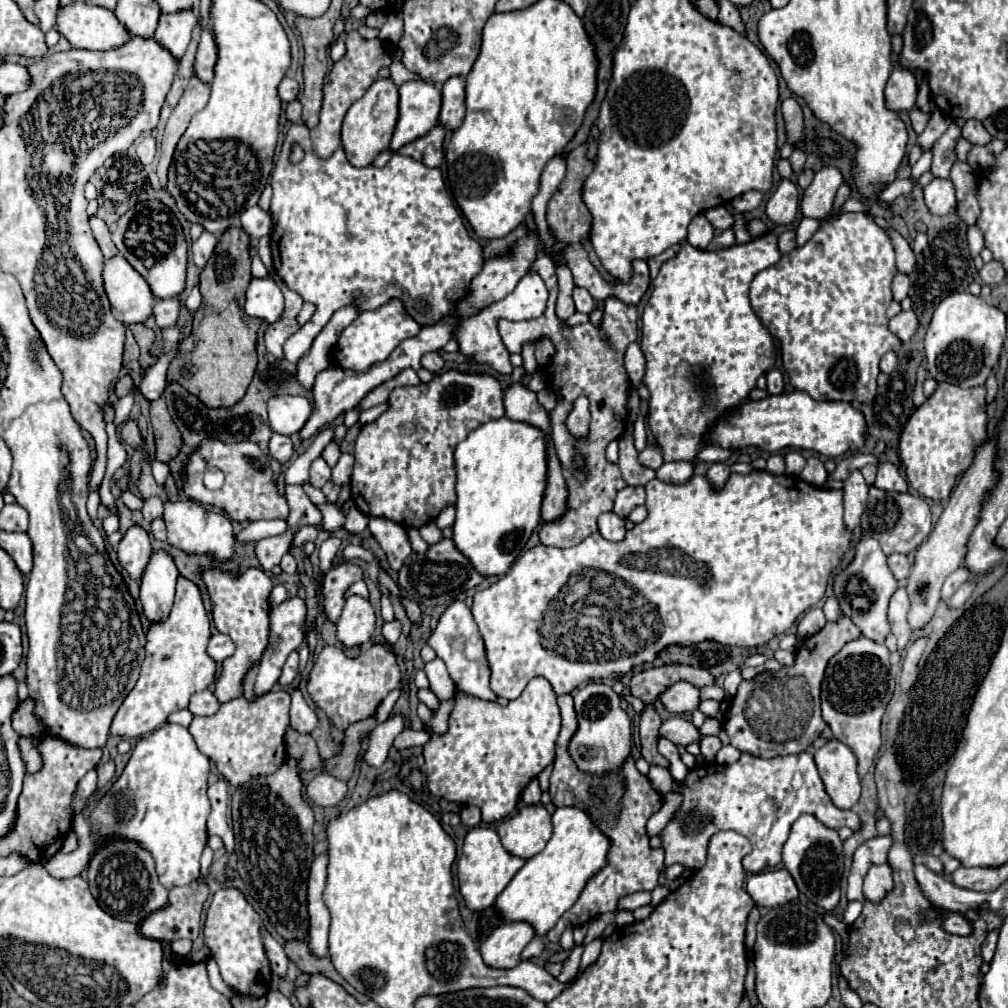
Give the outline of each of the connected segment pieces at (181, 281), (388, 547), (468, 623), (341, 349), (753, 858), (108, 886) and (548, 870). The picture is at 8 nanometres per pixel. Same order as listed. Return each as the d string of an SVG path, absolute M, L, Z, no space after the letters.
M161 201L137 203L123 217L119 217L117 229L113 231L113 243L117 245L119 255L123 255L131 263L131 267L149 283L153 297L167 299L167 297L179 297L183 293L183 289L185 289L185 269L187 269L187 243L185 243L181 223L169 211L169 207L165 207Z
M369 517L369 531L373 537L377 537L381 549L385 549L389 567L393 571L397 571L399 563L403 563L403 559L413 553L403 525L385 517Z
M453 601L445 613L439 617L437 627L433 629L429 641L427 641L437 657L441 657L447 665L447 671L451 675L451 679L455 681L457 689L469 695L475 695L479 699L487 699L487 701L495 701L495 693L489 689L489 677L491 677L491 669L487 665L487 655L485 655L485 645L483 645L483 637L479 633L479 627L475 625L475 619L471 615L471 609L463 603L463 601Z
M391 299L389 303L381 305L375 311L363 311L363 313L359 313L359 317L347 329L343 329L343 333L341 333L339 341L337 341L337 347L335 347L335 355L333 355L335 363L339 367L345 367L345 369L363 371L363 369L371 367L373 363L385 361L391 355L391 351L403 339L415 337L419 333L419 329L421 327L405 313L401 301Z
M807 751L773 759L741 753L739 761L729 765L705 763L691 769L677 785L677 791L683 795L681 807L677 809L675 819L671 819L659 835L667 867L681 863L689 869L701 869L707 859L709 839L723 829L737 831L751 841L753 849L743 865L747 873L759 873L781 863L781 849L789 837L789 829L801 815L815 815L817 821L835 831L841 827L853 831L861 829L861 819L853 811L837 809L831 803L813 755Z
M123 839L109 841L91 859L87 877L89 877L91 895L95 897L99 907L121 921L129 921L137 925L149 913L161 909L167 903L167 889L157 879L153 857L131 841L123 841Z
M577 807L555 809L551 825L553 835L547 847L517 871L517 875L495 901L495 909L503 915L505 923L525 921L535 929L535 935L539 937L553 929L557 919L567 909L571 909L571 905L579 899L585 883L607 863L609 851L607 837L593 825L587 813Z

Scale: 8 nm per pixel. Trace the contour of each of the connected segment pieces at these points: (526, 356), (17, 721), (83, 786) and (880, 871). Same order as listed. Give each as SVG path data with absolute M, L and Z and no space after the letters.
M527 343L523 345L523 367L525 367L525 373L527 375L533 375L537 371L537 361L535 361L535 355L533 355L533 343Z
M23 701L13 713L13 729L19 735L43 735L43 725L33 713L33 701Z
M91 769L91 771L79 781L79 785L77 785L75 797L73 797L73 801L71 801L71 811L73 811L73 815L79 815L79 813L83 811L85 801L89 799L89 795L91 795L95 789L97 789L97 771Z
M889 863L883 865L873 865L863 881L863 893L867 901L881 901L885 897L885 893L889 893L893 889L893 879L891 879L891 867Z

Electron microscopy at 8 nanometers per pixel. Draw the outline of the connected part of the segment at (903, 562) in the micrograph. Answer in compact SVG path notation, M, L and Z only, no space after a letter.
M893 553L893 555L889 555L889 569L893 571L893 575L895 575L897 579L909 577L911 565L909 565L907 555L903 555L903 553Z

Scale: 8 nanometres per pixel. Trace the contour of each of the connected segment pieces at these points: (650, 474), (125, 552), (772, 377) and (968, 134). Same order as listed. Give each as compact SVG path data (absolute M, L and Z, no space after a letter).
M625 433L623 437L619 437L619 469L623 473L623 481L629 487L643 487L647 485L651 479L655 479L655 471L643 467L637 461L637 449L633 445L633 435Z
M133 525L119 543L117 559L119 559L121 567L129 573L129 577L133 581L139 581L149 563L151 553L153 553L153 549L151 549L147 531L143 531L139 525Z
M771 369L771 371L767 373L767 391L769 391L771 395L783 393L783 375L781 375L779 369Z
M967 119L965 125L961 127L961 135L973 143L973 145L987 145L991 141L991 135L983 129L983 125L975 119Z

